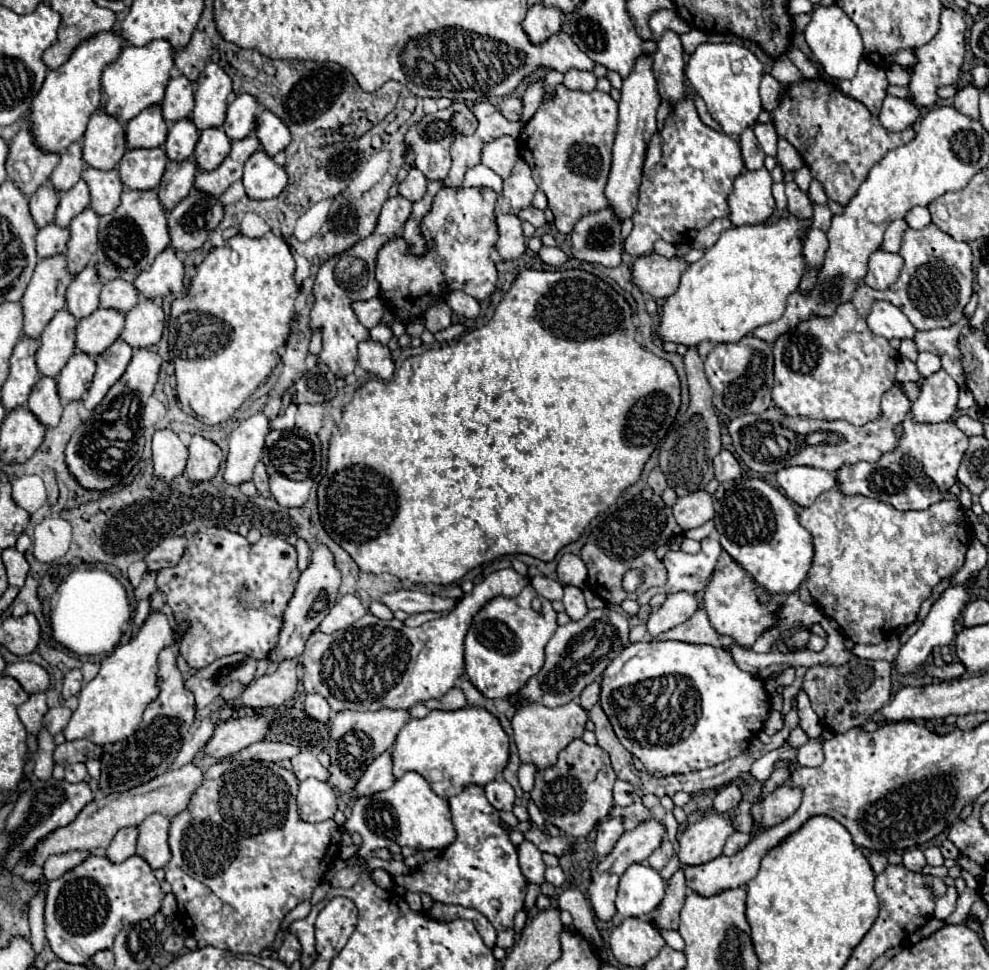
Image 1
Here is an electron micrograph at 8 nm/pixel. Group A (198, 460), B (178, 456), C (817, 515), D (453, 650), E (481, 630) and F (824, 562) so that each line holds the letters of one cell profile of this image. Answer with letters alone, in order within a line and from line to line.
A
B
C F
D
E

